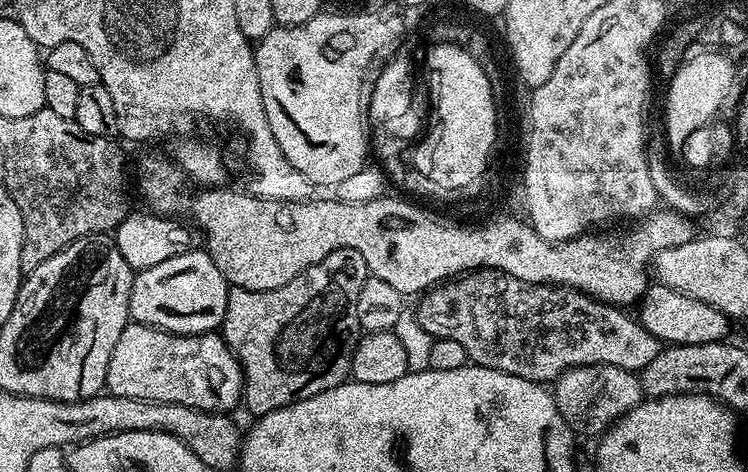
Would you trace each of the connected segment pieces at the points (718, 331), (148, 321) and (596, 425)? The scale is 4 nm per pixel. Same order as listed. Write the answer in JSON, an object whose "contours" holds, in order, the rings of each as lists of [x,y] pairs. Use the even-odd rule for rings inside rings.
{"contours":[[[[659,282],[649,283],[643,289],[638,301],[640,316],[638,323],[654,338],[658,338],[665,345],[674,344],[709,344],[710,342],[724,342],[729,339],[728,324],[730,318],[698,298],[690,298],[686,294],[676,292],[670,286]]],[[[207,251],[178,254],[178,258],[166,258],[166,262],[158,262],[158,266],[133,275],[128,314],[137,324],[161,328],[179,336],[216,332],[224,322],[229,287],[228,279],[214,266]]],[[[583,364],[577,368],[568,368],[556,377],[554,395],[558,410],[572,427],[573,433],[593,438],[607,432],[616,421],[645,399],[644,388],[637,373],[609,364]]]]}

